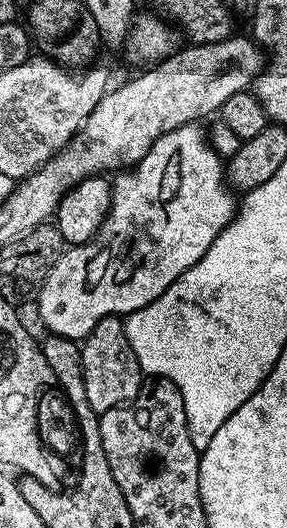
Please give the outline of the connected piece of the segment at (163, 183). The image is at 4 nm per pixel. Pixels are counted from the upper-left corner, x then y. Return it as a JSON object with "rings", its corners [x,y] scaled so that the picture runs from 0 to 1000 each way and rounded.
{"rings":[[[666,233],[631,237],[613,248],[585,248],[564,259],[551,259],[544,271],[530,271],[530,278],[502,294],[502,301],[488,301],[477,313],[449,314],[436,324],[415,326],[401,333],[415,333],[411,337],[394,337],[383,403],[362,415],[355,428],[345,430],[341,443],[286,464],[240,466],[181,506],[160,534],[125,561],[132,600],[174,621],[164,625],[185,636],[233,638],[240,646],[282,648],[314,633],[321,619],[334,619],[334,612],[348,612],[348,604],[401,597],[449,597],[495,585],[516,574],[557,566],[557,559],[571,559],[571,551],[585,551],[585,544],[599,544],[599,536],[613,536],[613,528],[627,528],[627,521],[641,521],[641,513],[655,513],[655,506],[669,506],[683,498],[697,498],[697,491],[711,491],[725,468],[739,468],[739,460],[767,445],[767,438],[780,438],[780,430],[794,430],[794,422],[815,413],[822,402],[822,373],[815,381],[812,369],[819,371],[819,367],[794,356],[777,299],[763,297],[753,284],[732,280],[721,246],[700,244],[704,241],[700,235]]]}

